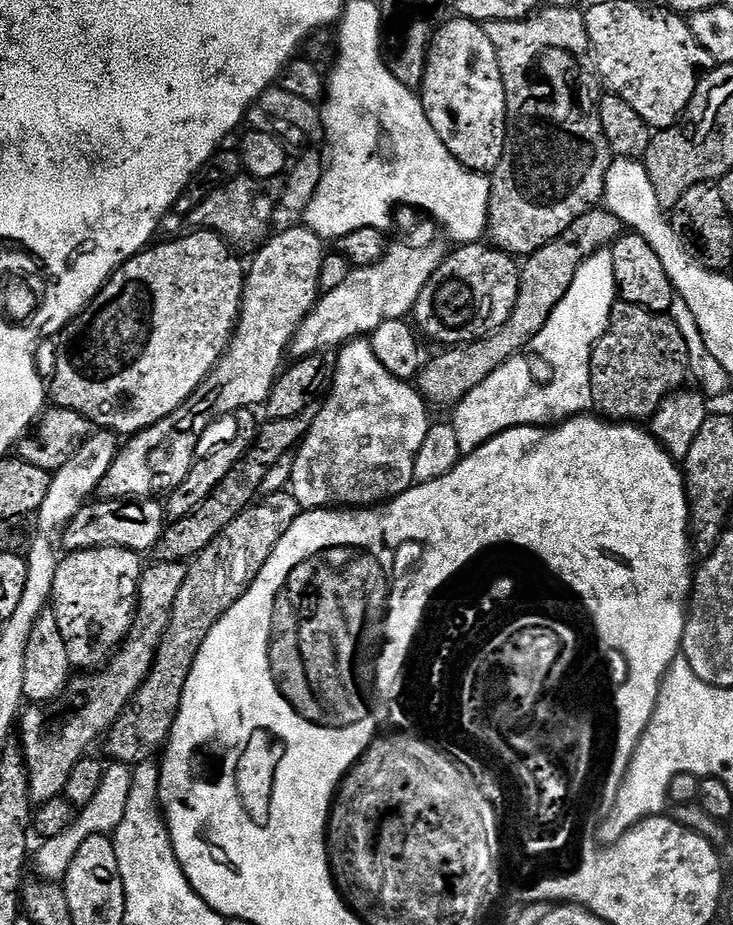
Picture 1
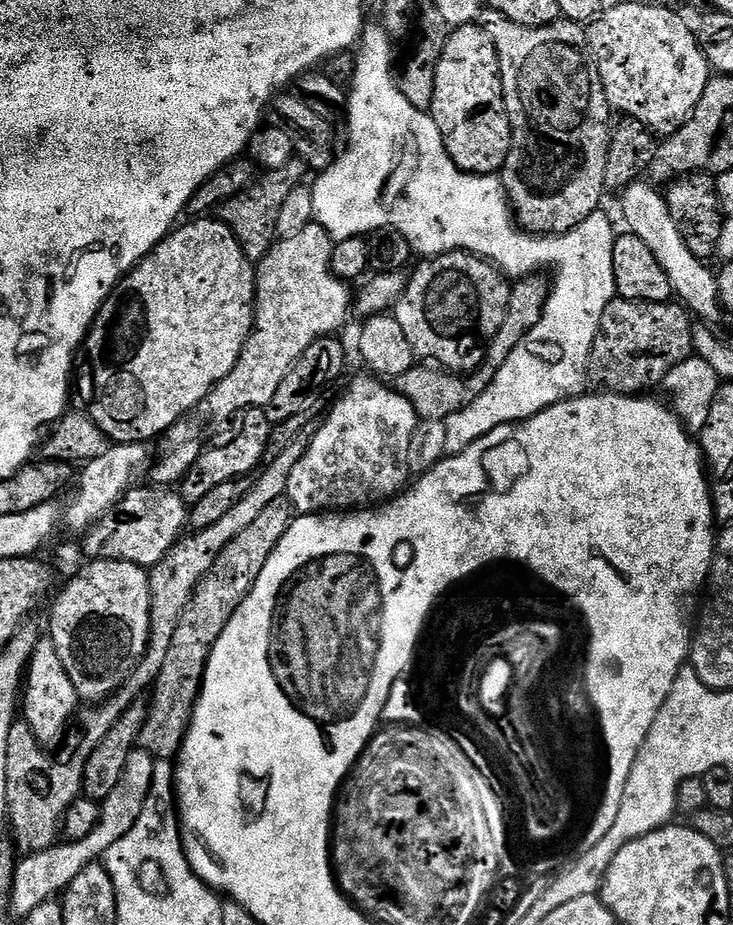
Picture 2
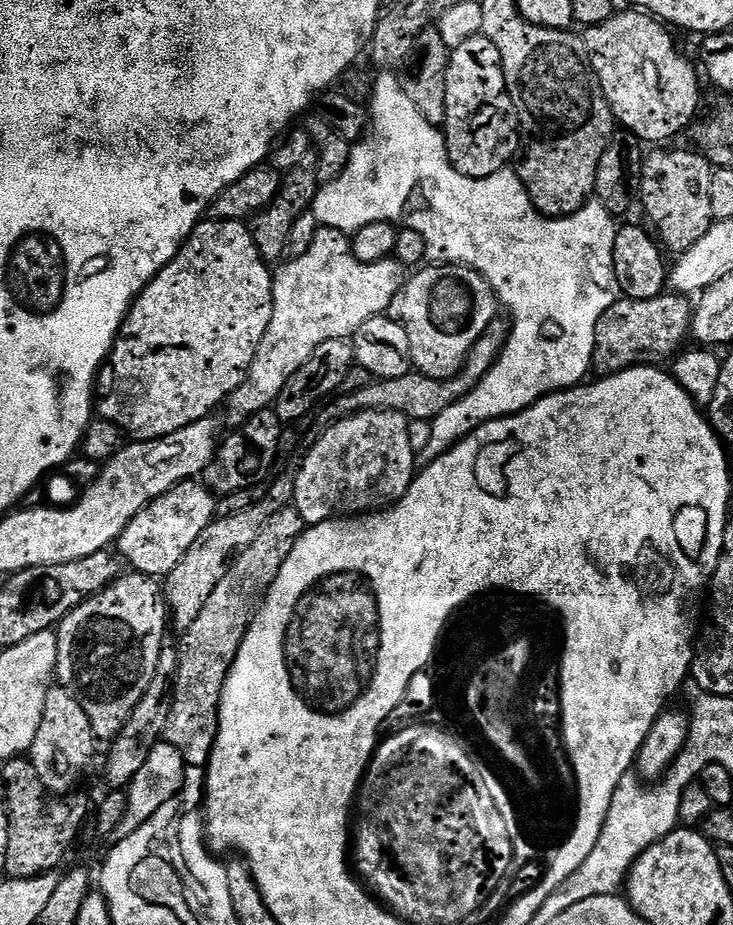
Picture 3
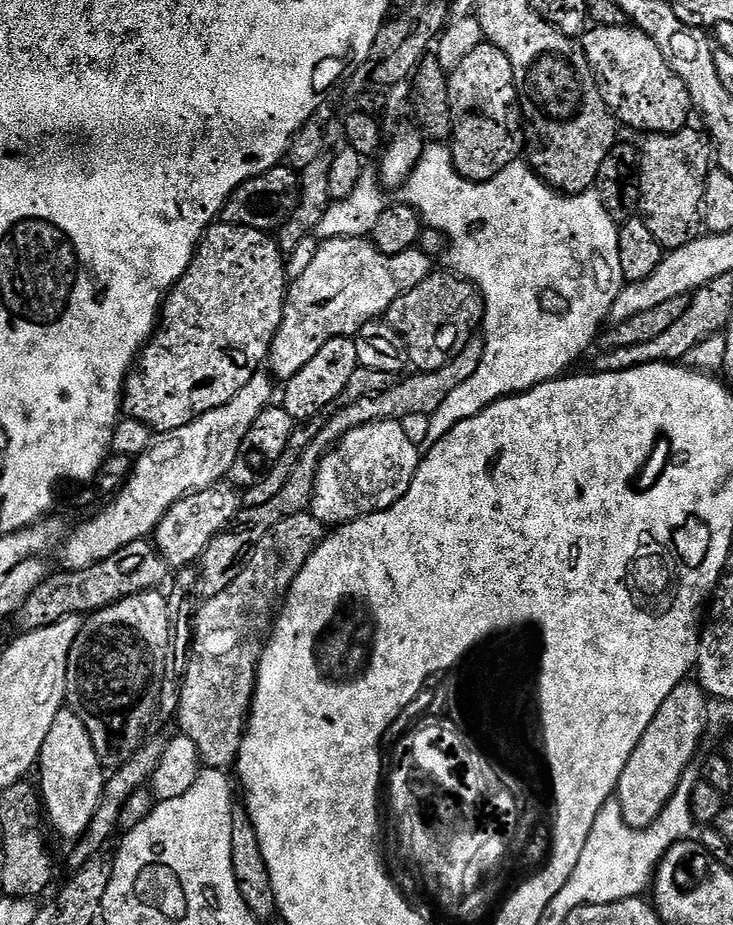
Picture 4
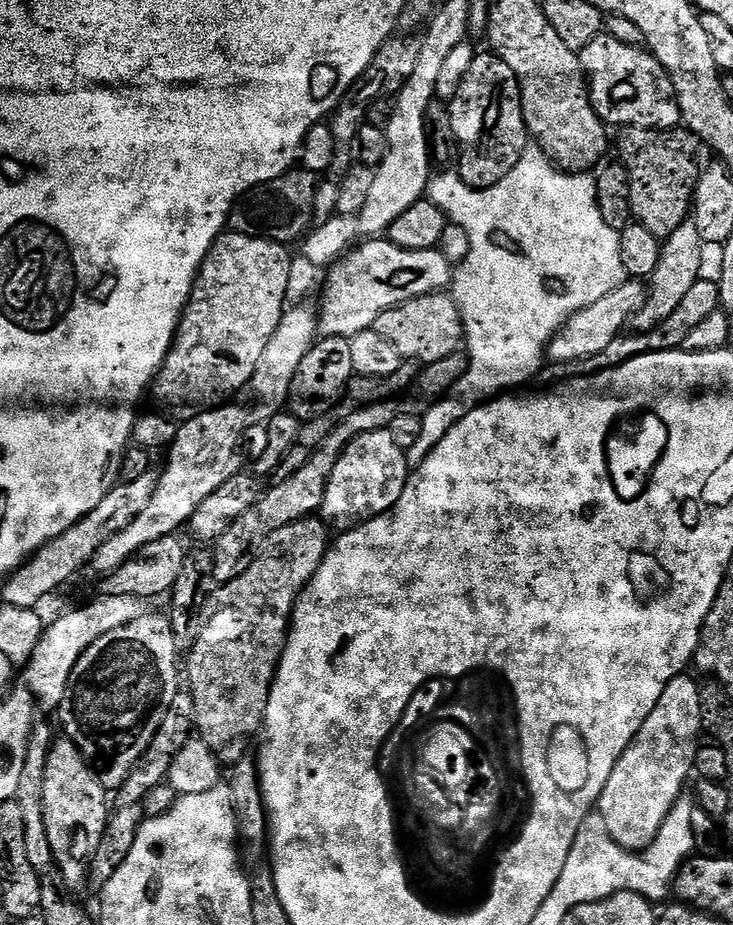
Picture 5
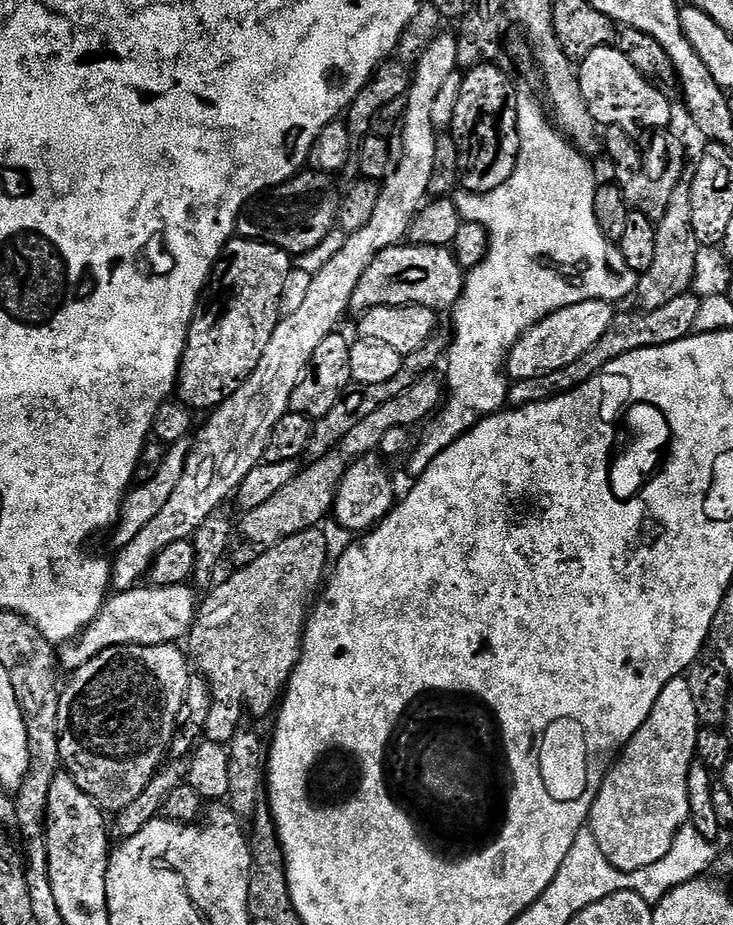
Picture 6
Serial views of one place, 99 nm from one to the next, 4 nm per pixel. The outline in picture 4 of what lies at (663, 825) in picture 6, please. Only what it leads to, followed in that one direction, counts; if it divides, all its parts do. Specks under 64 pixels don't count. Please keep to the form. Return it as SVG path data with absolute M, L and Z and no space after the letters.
M688 678L684 683L674 686L674 690L670 690L669 696L666 697L666 702L658 706L658 714L654 714L654 722L650 722L650 726L646 726L646 734L638 738L638 746L634 746L634 754L630 754L630 762L626 762L626 770L622 770L622 778L614 793L629 824L645 828L662 814L666 802L672 800L682 774L687 768L693 767L692 759L695 758L696 751L700 748L700 739L708 728L708 716L710 720L710 704L708 708L708 703L710 700L704 689L695 679Z

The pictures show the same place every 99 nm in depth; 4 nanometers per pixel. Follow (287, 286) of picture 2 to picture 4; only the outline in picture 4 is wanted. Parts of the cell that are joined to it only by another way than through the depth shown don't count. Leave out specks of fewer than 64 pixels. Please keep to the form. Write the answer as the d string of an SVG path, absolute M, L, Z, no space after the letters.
M358 236L317 243L310 266L289 283L284 317L266 361L271 375L287 382L330 338L355 337L363 324L383 317L394 298L419 286L433 271L432 264L430 257L419 250L387 256L375 248L371 239Z

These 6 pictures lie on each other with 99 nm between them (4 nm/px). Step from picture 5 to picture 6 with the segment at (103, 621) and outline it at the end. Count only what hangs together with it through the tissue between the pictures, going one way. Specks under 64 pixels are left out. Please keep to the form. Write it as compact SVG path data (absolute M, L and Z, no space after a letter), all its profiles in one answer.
M188 584L165 588L144 587L137 586L128 592L109 595L100 608L100 613L88 624L87 628L75 640L63 645L58 656L58 664L65 673L71 674L76 669L86 666L90 658L94 658L107 648L127 644L138 646L176 644L191 633L198 611L198 596L196 600L197 593Z

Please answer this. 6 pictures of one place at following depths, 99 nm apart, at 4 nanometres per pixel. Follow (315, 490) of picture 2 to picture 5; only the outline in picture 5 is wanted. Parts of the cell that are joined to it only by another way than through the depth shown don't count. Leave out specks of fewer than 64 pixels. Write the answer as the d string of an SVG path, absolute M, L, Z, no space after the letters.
M388 429L374 430L370 434L362 434L354 442L344 448L338 458L338 466L334 466L334 474L330 474L330 482L326 486L326 498L322 502L318 516L332 530L356 528L384 512L389 512L402 498L402 490L408 484L410 465L405 452L394 443Z

